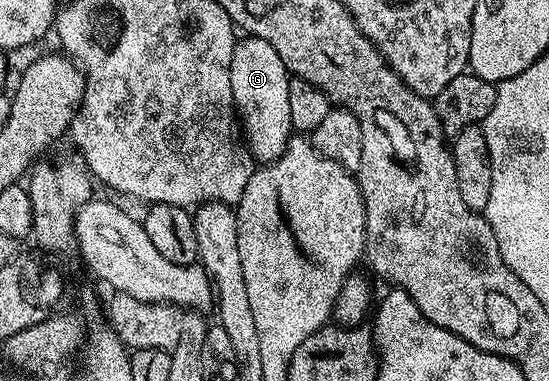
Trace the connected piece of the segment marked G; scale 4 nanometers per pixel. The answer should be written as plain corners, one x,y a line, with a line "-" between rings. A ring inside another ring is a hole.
249,35
237,38
230,57
230,89
248,152
257,164
273,163
293,138
290,121
290,76
278,49
270,41

